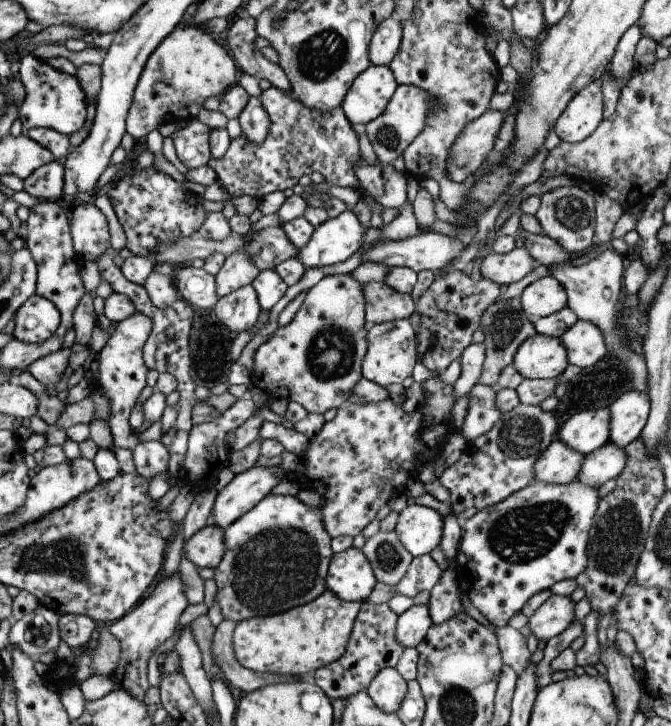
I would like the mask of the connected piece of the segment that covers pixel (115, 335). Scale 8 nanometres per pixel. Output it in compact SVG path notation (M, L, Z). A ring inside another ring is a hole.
M135 311L130 317L120 320L111 332L105 345L100 349L98 357L99 371L97 378L89 381L89 385L99 390L108 398L109 418L107 425L109 427L112 444L117 448L127 448L130 451L137 446L139 434L132 431L127 419L129 412L134 409L135 399L141 389L145 386L145 372L148 368L142 359L142 346L149 331L151 330L151 319L144 314Z

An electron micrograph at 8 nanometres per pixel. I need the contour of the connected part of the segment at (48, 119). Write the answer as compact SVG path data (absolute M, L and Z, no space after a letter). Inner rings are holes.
M32 54L21 58L17 67L17 74L17 79L22 84L24 90L22 103L18 108L18 118L23 128L43 127L56 130L61 134L69 136L73 134L73 132L77 132L77 130L83 126L86 107L85 95L74 76L54 69L51 65L47 64L47 62L35 58Z

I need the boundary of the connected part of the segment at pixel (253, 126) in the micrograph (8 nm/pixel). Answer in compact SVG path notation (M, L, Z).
M249 97L243 110L238 114L241 132L250 143L261 144L268 131L267 113L257 97Z

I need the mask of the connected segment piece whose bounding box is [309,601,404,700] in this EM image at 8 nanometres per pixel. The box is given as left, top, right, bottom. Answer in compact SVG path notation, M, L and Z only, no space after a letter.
M362 601L353 621L352 631L346 642L345 652L327 666L317 669L309 679L328 699L345 700L359 691L365 691L371 679L385 667L394 667L404 649L395 638L396 618L387 603L373 604Z

